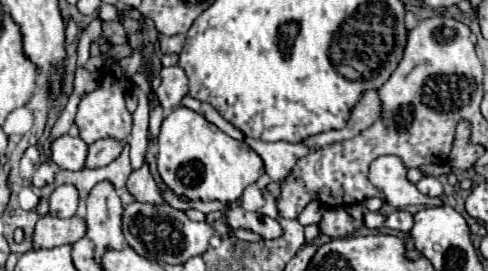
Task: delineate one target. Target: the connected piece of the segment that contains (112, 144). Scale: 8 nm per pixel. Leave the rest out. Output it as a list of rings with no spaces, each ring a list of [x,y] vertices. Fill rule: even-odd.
[[[100,139],[96,143],[92,143],[88,147],[88,157],[86,157],[86,163],[84,167],[88,169],[98,169],[98,167],[104,167],[108,163],[112,163],[122,151],[122,143],[120,141],[114,141],[114,139]]]

